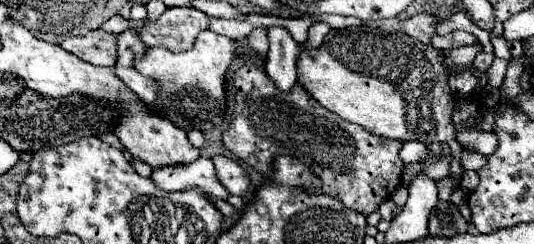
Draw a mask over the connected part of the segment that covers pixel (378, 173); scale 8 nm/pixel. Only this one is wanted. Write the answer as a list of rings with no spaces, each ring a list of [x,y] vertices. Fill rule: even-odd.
[[[246,61],[244,67],[236,71],[230,87],[236,95],[236,119],[224,133],[226,149],[264,177],[272,175],[272,159],[276,155],[292,155],[314,171],[322,181],[324,193],[336,195],[346,207],[370,215],[402,181],[404,163],[398,151],[404,143],[374,135],[360,125],[340,119],[336,113],[320,107],[320,103],[302,89],[304,87],[296,83],[290,93],[278,91],[264,71],[264,61]]]

